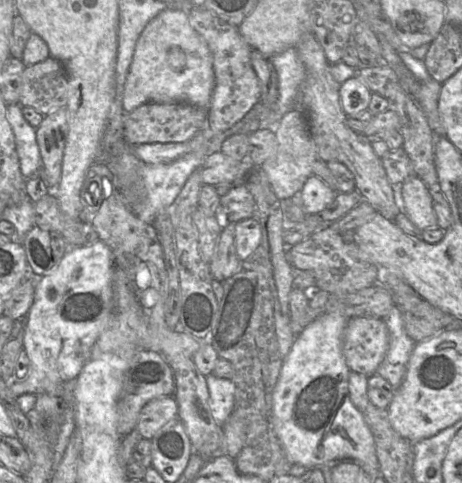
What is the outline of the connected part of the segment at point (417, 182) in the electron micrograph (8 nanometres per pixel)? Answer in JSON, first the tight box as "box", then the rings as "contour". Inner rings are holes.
{"box":[401,178,439,231],"contour":[[[407,178],[401,184],[401,197],[404,212],[421,231],[439,227],[431,192],[420,178]]]}

